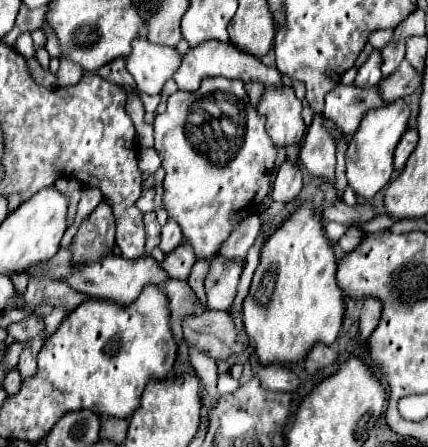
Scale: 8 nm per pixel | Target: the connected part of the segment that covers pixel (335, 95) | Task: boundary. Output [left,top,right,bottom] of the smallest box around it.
[325,83,383,137]

